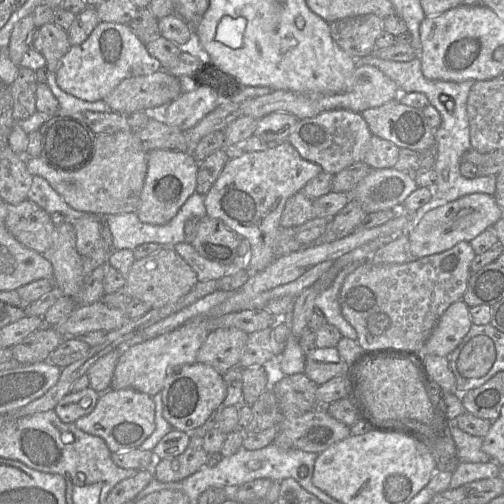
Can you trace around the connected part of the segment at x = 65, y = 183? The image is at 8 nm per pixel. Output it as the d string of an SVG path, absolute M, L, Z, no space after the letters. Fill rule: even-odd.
M124 128L113 134L97 135L91 159L77 170L53 167L41 156L25 160L28 172L47 180L70 207L97 216L108 216L136 213L147 173L147 156L148 152L142 148L135 131Z

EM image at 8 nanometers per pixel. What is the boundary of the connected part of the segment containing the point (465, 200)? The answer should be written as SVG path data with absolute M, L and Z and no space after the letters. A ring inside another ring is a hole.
M465 195L430 210L407 230L411 253L416 259L420 259L449 250L460 242L470 242L502 217L502 212L492 195Z

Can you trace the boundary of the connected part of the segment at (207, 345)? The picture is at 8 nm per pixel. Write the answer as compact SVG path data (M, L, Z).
M219 328L208 333L196 362L212 366L220 374L237 366L245 349L248 334L237 328Z

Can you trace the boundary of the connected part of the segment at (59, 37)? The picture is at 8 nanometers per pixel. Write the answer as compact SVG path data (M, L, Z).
M47 23L37 29L32 47L45 57L46 69L55 72L71 44L66 30Z

